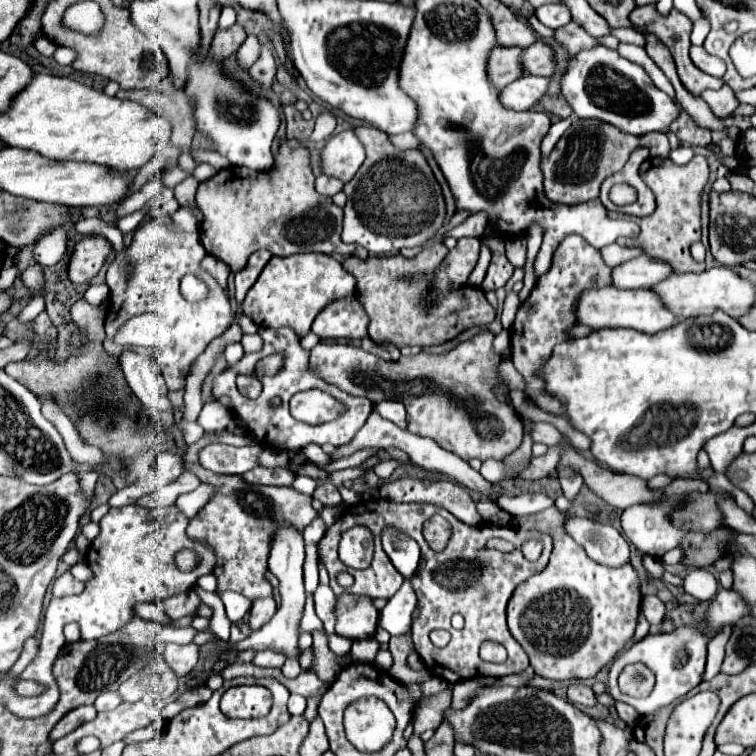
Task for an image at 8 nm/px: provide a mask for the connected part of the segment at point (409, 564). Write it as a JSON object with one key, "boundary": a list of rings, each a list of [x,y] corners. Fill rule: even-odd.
{"boundary":[[[387,525],[381,531],[381,543],[383,543],[383,551],[387,553],[387,557],[395,565],[395,569],[409,579],[417,571],[417,565],[419,565],[417,541],[407,537],[393,525]]]}

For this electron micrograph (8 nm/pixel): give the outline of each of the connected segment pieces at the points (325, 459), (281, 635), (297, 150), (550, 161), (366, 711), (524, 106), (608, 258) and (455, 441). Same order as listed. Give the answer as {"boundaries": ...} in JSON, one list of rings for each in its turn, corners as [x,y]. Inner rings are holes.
{"boundaries":[[[[307,445],[307,459],[311,459],[317,465],[325,465],[329,463],[329,455],[325,455],[325,451],[317,445]]],[[[279,525],[279,533],[275,533],[275,541],[271,541],[271,553],[269,553],[269,571],[279,579],[279,593],[281,593],[281,607],[277,613],[271,617],[271,621],[255,631],[251,637],[245,641],[235,643],[231,649],[219,649],[215,657],[221,657],[221,653],[231,653],[231,651],[243,651],[243,649],[253,649],[253,651],[281,651],[287,659],[297,659],[299,657],[299,623],[303,617],[303,607],[305,607],[305,591],[303,591],[303,561],[305,561],[305,541],[303,533],[297,529],[291,529],[291,525]]],[[[285,139],[279,145],[275,155],[275,163],[269,173],[255,173],[251,169],[227,167],[215,173],[211,179],[203,181],[197,189],[197,205],[203,211],[203,225],[201,225],[201,243],[205,251],[223,263],[229,265],[231,271],[241,271],[247,263],[247,257],[257,249],[269,249],[273,255],[285,257],[295,253],[339,253],[339,255],[355,255],[359,259],[367,259],[367,249],[361,245],[351,245],[341,241],[341,223],[343,223],[343,209],[333,203],[333,199],[323,197],[315,191],[315,175],[311,169],[309,149],[303,145],[301,139]]],[[[575,119],[559,139],[559,145],[555,145],[555,149],[541,159],[541,171],[545,173],[545,195],[555,203],[583,203],[599,197],[599,185],[609,175],[617,173],[627,163],[631,151],[639,145],[649,147],[653,157],[669,157],[671,151],[665,133],[635,137],[597,119]]],[[[361,697],[345,709],[347,739],[361,751],[379,751],[389,743],[395,729],[395,717],[377,697]]],[[[523,75],[523,77],[519,77],[519,81],[513,81],[511,85],[503,87],[499,91],[499,101],[503,101],[503,105],[507,109],[527,111],[547,91],[547,85],[549,85],[549,79],[547,77]]],[[[611,243],[611,245],[607,245],[607,247],[601,249],[601,257],[603,257],[603,261],[605,261],[607,265],[611,265],[611,267],[621,265],[623,261],[629,261],[629,259],[641,255],[641,253],[643,253],[643,251],[637,249],[637,247],[629,249],[629,247],[621,247],[621,245],[617,245],[617,243]]],[[[481,331],[441,355],[421,351],[413,357],[399,357],[399,361],[385,361],[359,347],[319,341],[311,349],[311,369],[323,381],[337,385],[349,395],[367,397],[373,403],[385,399],[401,401],[407,409],[407,429],[411,433],[433,439],[439,447],[459,455],[463,461],[473,457],[501,461],[521,445],[523,423],[511,407],[493,395],[495,387],[505,387],[505,383],[497,375],[501,357],[493,353],[491,343],[493,333]]]]}

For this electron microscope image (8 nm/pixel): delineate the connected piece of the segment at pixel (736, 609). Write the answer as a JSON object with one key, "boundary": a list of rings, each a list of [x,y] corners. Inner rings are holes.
{"boundary":[[[721,589],[715,599],[711,601],[705,617],[697,623],[697,625],[683,625],[671,633],[657,633],[657,635],[647,635],[643,637],[639,643],[635,643],[627,653],[623,653],[619,659],[613,661],[613,667],[609,671],[609,693],[613,699],[625,701],[629,705],[633,705],[639,715],[651,715],[655,713],[659,707],[669,705],[671,701],[685,697],[693,687],[697,687],[703,681],[703,673],[705,673],[705,659],[707,659],[707,645],[709,641],[725,627],[725,625],[735,625],[739,619],[743,619],[747,615],[747,603],[743,601],[743,597],[739,597],[739,593],[735,593],[735,589]],[[631,663],[645,663],[653,673],[655,673],[655,689],[651,691],[649,697],[645,699],[635,699],[629,697],[625,693],[621,693],[619,685],[617,685],[617,677],[621,673],[621,669],[625,665]]]}

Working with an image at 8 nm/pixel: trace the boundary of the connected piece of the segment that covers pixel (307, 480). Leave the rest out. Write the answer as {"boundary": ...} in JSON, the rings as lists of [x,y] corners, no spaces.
{"boundary":[[[297,475],[293,487],[299,489],[301,493],[305,493],[305,495],[313,495],[313,491],[319,487],[319,481],[311,479],[311,477],[305,477],[305,475]]]}

